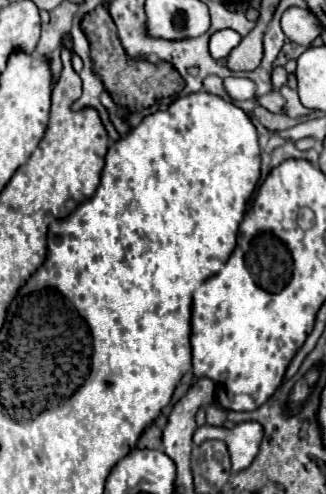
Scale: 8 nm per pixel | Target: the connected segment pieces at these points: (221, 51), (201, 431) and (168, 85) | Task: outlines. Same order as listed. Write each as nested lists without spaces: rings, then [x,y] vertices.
[[[220,30],[210,38],[210,54],[216,60],[222,60],[232,52],[232,48],[236,48],[240,44],[240,40],[242,40],[242,36],[238,36],[238,32]]]
[[[240,422],[232,430],[202,426],[194,434],[194,444],[202,444],[208,438],[224,440],[228,444],[232,470],[240,472],[242,468],[248,468],[254,456],[258,454],[260,440],[262,440],[262,426],[258,422]]]
[[[108,2],[98,4],[96,10],[86,16],[86,20],[82,22],[82,28],[90,40],[90,54],[94,56],[94,70],[100,74],[104,88],[112,94],[114,102],[118,102],[120,106],[130,108],[130,110],[142,110],[142,108],[152,106],[160,98],[180,94],[184,88],[184,80],[172,64],[168,64],[168,62],[152,64],[144,58],[136,58],[136,60],[128,58],[126,50],[120,44],[120,38],[116,34],[116,24],[110,18],[106,4]]]

